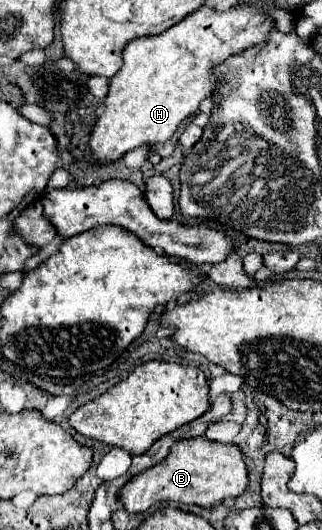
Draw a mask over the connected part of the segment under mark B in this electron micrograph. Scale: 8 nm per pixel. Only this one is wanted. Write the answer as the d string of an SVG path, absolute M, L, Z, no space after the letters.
M193 437L175 443L171 447L171 455L151 467L151 471L143 471L119 491L119 499L129 513L143 513L151 505L161 501L181 501L195 503L201 507L221 505L227 497L239 497L247 489L249 469L245 463L245 453L237 445L213 443L205 437Z

